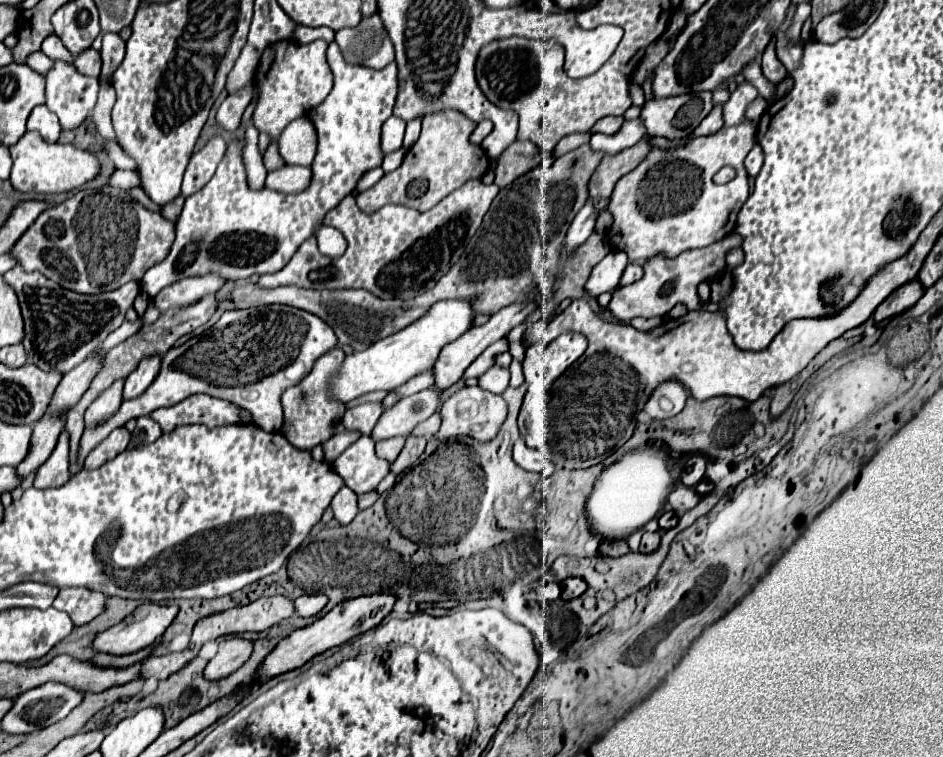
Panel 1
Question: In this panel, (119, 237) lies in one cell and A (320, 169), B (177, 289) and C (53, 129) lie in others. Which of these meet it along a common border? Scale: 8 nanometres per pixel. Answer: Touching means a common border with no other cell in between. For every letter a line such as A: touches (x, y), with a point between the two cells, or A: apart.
A: touches (166, 256)
B: apart
C: apart

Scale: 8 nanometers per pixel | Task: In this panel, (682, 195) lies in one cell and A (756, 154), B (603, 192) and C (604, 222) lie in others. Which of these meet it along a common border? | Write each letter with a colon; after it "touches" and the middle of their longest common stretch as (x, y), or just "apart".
A: touches (745, 159)
B: touches (627, 173)
C: touches (612, 220)

